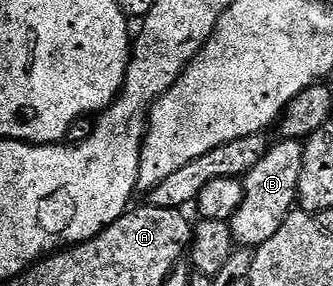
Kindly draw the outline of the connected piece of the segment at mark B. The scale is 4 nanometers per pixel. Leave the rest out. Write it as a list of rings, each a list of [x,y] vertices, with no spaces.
[[[279,140],[277,144],[267,148],[264,159],[260,159],[260,163],[256,163],[242,181],[244,199],[230,220],[230,230],[239,246],[257,247],[268,243],[268,239],[280,231],[280,223],[284,223],[296,208],[300,171],[304,163],[303,142]]]

